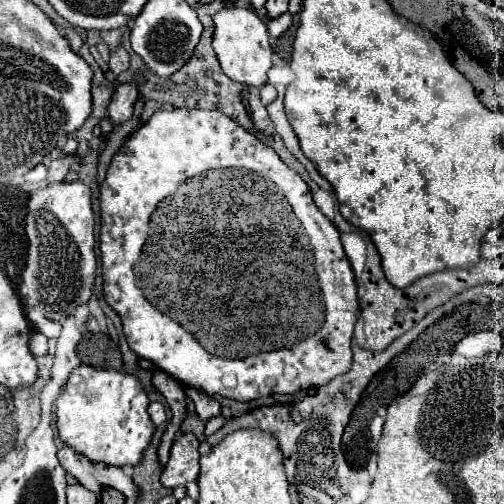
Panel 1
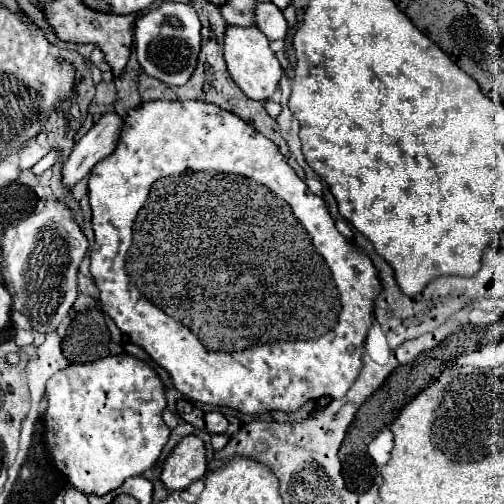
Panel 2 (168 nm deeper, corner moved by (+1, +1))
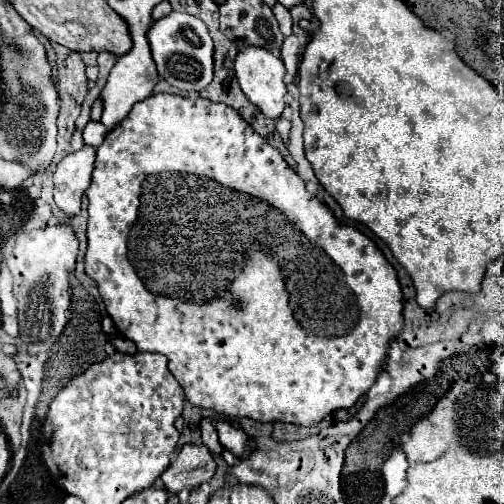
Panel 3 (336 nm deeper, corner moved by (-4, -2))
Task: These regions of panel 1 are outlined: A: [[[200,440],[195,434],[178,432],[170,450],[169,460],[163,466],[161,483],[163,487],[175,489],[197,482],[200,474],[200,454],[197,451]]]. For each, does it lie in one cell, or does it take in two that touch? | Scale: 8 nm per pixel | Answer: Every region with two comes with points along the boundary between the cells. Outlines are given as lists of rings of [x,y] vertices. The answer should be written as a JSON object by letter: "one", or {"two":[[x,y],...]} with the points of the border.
{"A":"one"}

